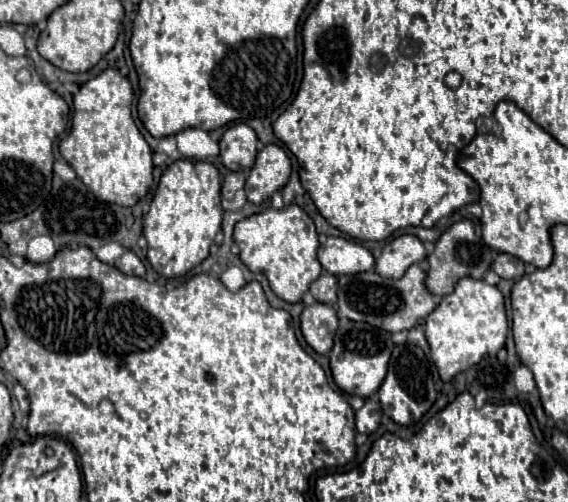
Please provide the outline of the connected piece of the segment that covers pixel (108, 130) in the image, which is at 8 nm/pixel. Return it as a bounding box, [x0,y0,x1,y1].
[59,68,153,206]

